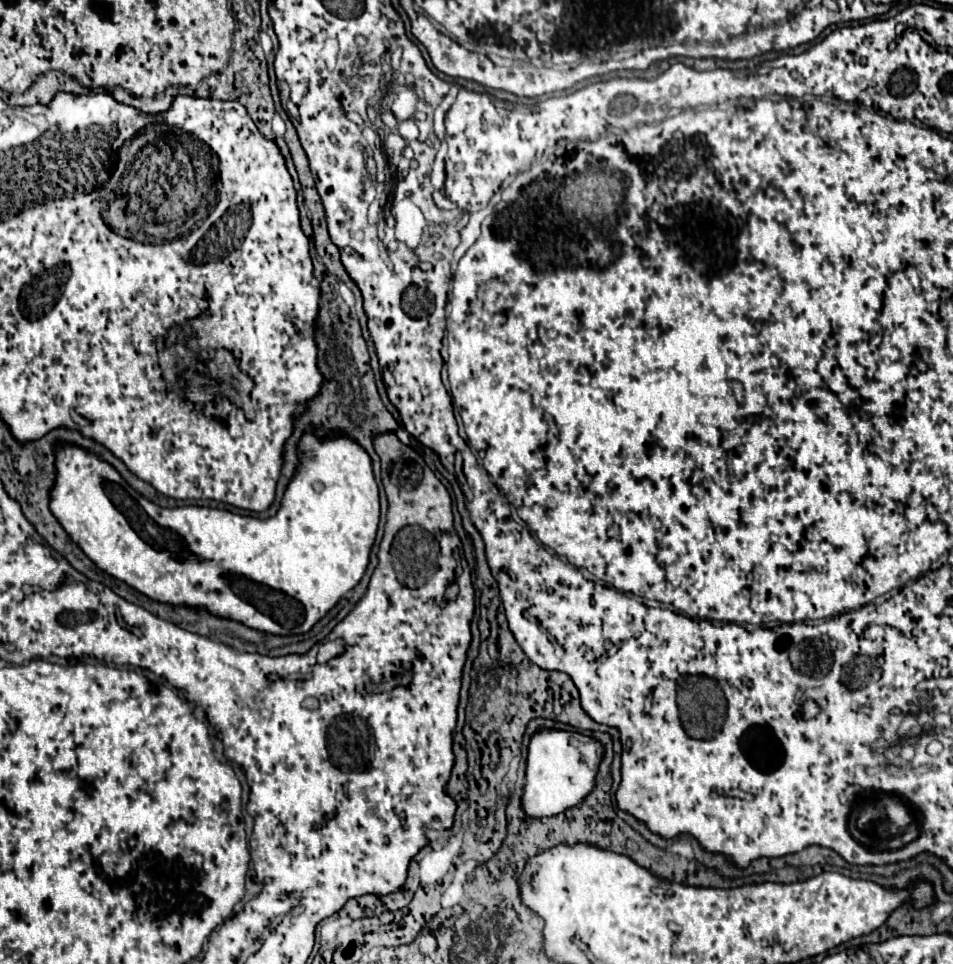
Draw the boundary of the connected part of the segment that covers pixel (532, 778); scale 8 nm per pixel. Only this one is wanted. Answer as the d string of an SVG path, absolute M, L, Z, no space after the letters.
M544 730L530 740L528 750L528 768L526 768L526 784L522 806L528 816L554 816L572 808L588 796L594 788L596 770L590 770L580 754L580 750L570 742L572 734Z

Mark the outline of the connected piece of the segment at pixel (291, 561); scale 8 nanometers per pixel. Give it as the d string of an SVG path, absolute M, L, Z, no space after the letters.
M306 434L300 440L298 448L300 448L302 464L300 464L296 476L292 478L292 482L288 484L288 488L284 492L282 508L278 510L276 516L272 516L268 520L258 520L258 518L250 518L250 516L238 516L238 514L232 514L228 510L202 508L202 506L160 508L154 502L150 502L144 496L140 496L130 484L126 484L126 480L108 462L100 460L96 454L84 452L82 448L68 446L68 444L60 444L56 448L58 476L56 476L56 488L52 490L50 508L52 508L52 514L60 520L62 528L68 532L68 536L72 536L72 540L84 550L84 554L100 570L104 570L110 576L126 582L128 586L132 586L134 590L146 594L152 600L158 600L158 602L164 602L164 604L172 604L172 606L188 606L192 610L204 608L212 616L230 618L230 620L246 624L252 630L268 632L268 634L274 634L274 636L306 634L306 632L312 630L312 626L316 622L320 622L344 598L344 594L348 594L362 580L362 576L364 576L364 572L368 568L370 552L372 552L374 538L376 538L376 532L378 532L380 504L378 504L378 486L376 486L376 480L374 480L374 474L372 474L372 460L358 444L352 444L352 440L344 440L344 436L336 436L336 438L330 438L330 440L318 440L312 434Z

